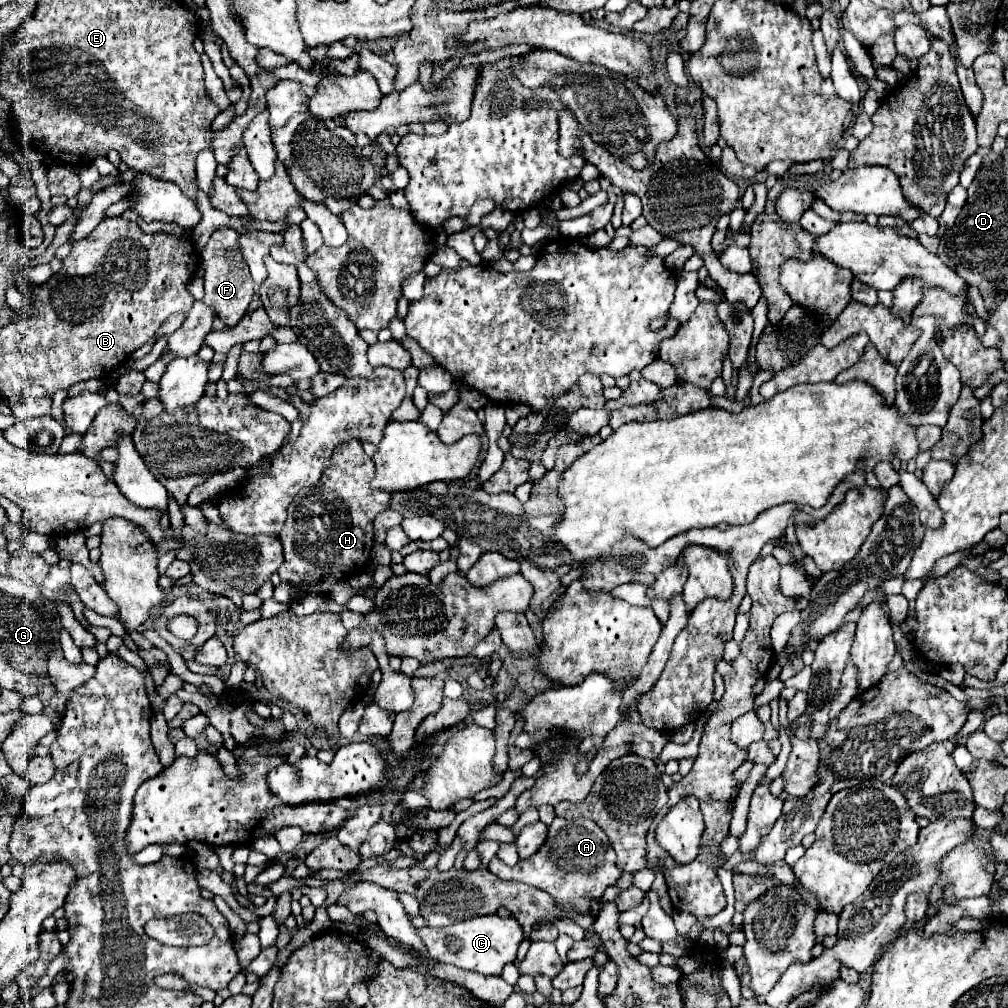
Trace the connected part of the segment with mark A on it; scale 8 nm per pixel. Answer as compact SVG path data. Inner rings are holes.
M554 818L554 822L548 826L546 842L536 854L526 860L520 860L514 868L506 866L500 858L492 858L488 870L504 880L536 886L548 892L556 902L570 904L582 912L590 908L592 898L600 898L604 890L616 884L622 876L620 868L616 868L616 852L612 852L608 836L600 826L596 826L588 818Z

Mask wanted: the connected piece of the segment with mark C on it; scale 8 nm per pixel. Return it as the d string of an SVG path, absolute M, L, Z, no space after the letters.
M474 916L472 920L462 920L444 928L422 928L418 930L424 940L428 954L444 964L454 964L462 970L472 970L478 974L500 974L502 968L516 960L520 942L524 940L522 928L516 918L502 916Z

